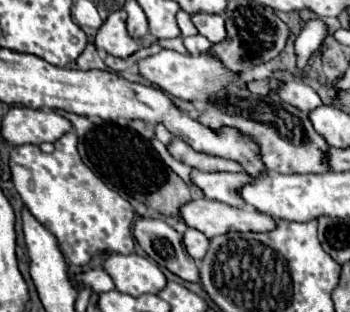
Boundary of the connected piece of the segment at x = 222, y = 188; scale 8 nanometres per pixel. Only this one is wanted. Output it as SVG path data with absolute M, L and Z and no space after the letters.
M192 169L192 181L204 191L208 199L222 201L232 207L244 207L240 189L254 181L248 173L202 173Z

